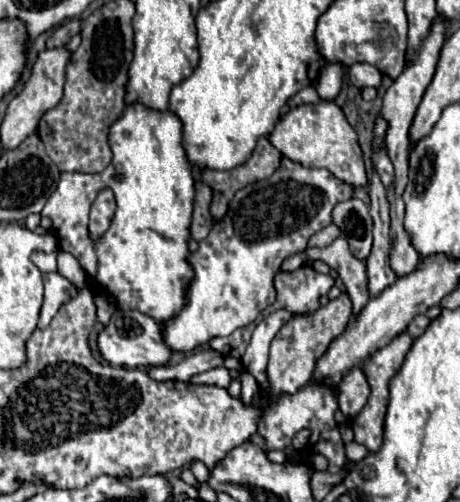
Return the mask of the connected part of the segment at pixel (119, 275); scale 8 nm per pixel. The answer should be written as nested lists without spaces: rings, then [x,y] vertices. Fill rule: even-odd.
[[[133,104],[127,106],[123,116],[111,126],[109,146],[113,148],[113,160],[103,172],[61,174],[55,192],[49,196],[45,208],[41,210],[41,216],[51,218],[53,230],[59,238],[59,248],[73,254],[79,260],[81,268],[89,276],[95,276],[117,298],[121,310],[139,310],[141,314],[147,314],[157,322],[167,322],[175,318],[187,304],[187,286],[193,278],[193,268],[187,260],[187,240],[191,238],[189,224],[193,214],[195,186],[191,166],[181,146],[181,122],[169,110],[153,112],[143,104]],[[103,188],[111,188],[115,192],[117,212],[111,228],[101,236],[101,240],[93,242],[87,230],[89,208]]]

